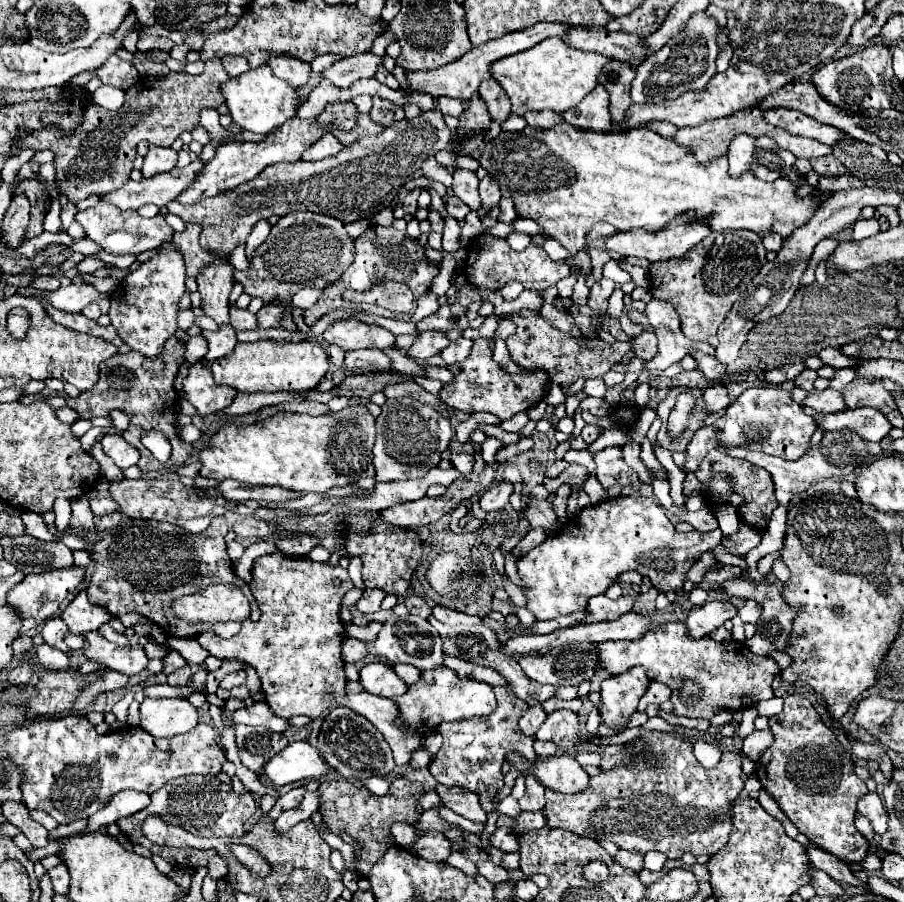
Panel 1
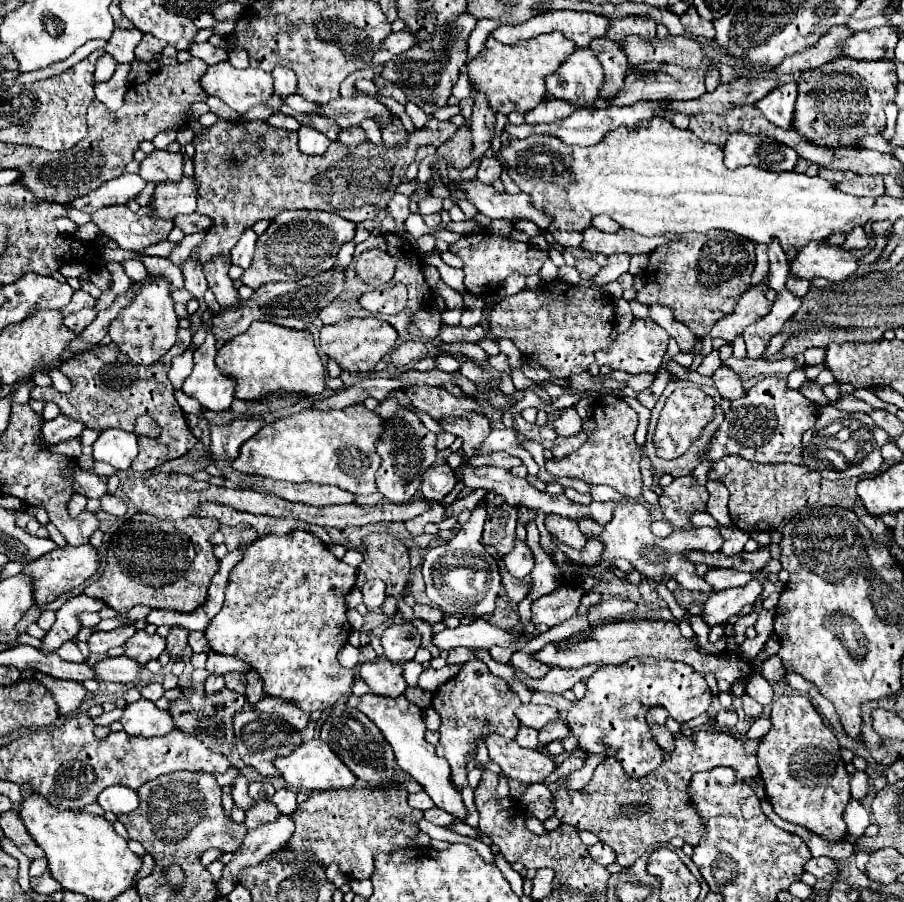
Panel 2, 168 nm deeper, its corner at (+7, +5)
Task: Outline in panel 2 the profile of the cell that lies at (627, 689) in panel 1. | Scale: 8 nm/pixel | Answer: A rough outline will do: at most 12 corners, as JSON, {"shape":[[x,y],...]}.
{"shape":[[632,658],[596,670],[568,710],[586,754],[638,780],[660,766],[646,712],[680,724],[712,692],[684,662]]}

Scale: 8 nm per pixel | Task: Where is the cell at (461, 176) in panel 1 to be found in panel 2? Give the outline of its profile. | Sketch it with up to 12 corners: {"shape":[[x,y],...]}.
{"shape":[[480,180],[454,182],[488,218],[530,220],[548,228],[552,218],[528,194],[496,192]]}

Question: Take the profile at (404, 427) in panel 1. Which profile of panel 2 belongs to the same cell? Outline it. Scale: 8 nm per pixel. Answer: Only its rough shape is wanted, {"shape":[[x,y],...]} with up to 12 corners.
{"shape":[[402,410],[386,422],[378,492],[414,500],[436,460],[436,434]]}

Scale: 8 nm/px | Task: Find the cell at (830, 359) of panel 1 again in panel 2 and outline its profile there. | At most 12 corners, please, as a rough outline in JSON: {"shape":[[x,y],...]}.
{"shape":[[808,348],[804,352],[806,366],[824,362],[824,348]]}

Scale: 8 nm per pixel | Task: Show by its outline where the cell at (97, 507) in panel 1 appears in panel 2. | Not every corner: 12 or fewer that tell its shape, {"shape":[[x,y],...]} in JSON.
{"shape":[[102,496],[102,510],[122,518],[128,510],[118,496]]}

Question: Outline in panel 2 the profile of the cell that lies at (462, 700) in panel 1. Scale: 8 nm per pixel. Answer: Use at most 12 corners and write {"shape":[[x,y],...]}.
{"shape":[[408,688],[406,698],[422,710],[430,704],[432,694],[422,688]]}

